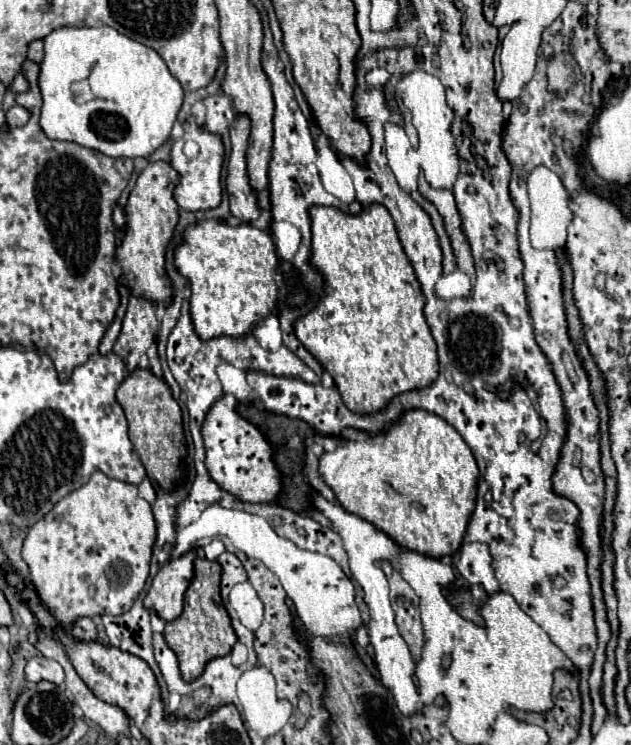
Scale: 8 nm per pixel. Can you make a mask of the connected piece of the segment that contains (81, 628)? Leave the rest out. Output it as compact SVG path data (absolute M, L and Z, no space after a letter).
M77 618L71 626L71 634L79 640L97 640L95 624L89 618Z

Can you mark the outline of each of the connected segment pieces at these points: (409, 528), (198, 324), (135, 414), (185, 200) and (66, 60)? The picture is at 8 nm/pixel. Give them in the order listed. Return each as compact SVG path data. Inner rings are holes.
M411 408L403 412L403 416L389 430L369 434L363 442L347 440L345 444L337 446L335 452L321 454L319 474L321 480L335 492L339 504L347 512L375 524L399 546L431 558L451 556L461 548L461 538L465 536L469 522L467 484L477 486L479 470L471 448L465 444L459 432L441 416L427 410Z
M203 220L197 224L191 224L183 232L183 242L173 248L173 262L181 276L187 278L191 288L191 300L189 300L189 312L191 322L199 338L215 338L215 336L245 336L249 330L269 316L271 312L277 312L277 306L289 304L299 306L307 298L307 294L301 288L291 288L287 292L287 286L295 286L293 276L287 272L281 272L279 258L275 254L275 244L271 236L265 230L259 230L247 222L239 226L229 226L221 220Z
M133 370L117 388L117 402L121 404L127 422L129 438L147 470L151 484L157 490L171 490L183 476L181 460L185 456L185 436L181 426L181 408L173 398L169 384L151 370Z
M187 118L183 122L183 136L173 140L171 144L171 166L179 172L177 194L173 192L173 196L181 210L195 212L195 210L209 210L209 208L219 206L221 202L221 180L219 178L221 178L221 168L223 168L223 154L225 154L225 148L223 148L221 136L207 132L203 126L195 122L195 118ZM187 140L193 140L199 146L199 154L195 158L187 158L183 154L183 144Z
M111 26L57 28L43 38L43 44L45 56L39 64L39 72L43 74L43 82L39 80L43 98L39 126L47 138L77 142L113 158L147 158L169 140L183 102L183 88L153 48L119 34ZM101 52L119 54L123 88L115 100L95 98L89 86L91 66L97 64Z

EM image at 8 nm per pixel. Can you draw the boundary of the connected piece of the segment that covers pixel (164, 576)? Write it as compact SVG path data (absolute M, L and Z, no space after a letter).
M195 550L165 564L153 578L153 586L145 598L145 608L157 612L163 620L173 620L183 610L183 594L193 580L193 560Z

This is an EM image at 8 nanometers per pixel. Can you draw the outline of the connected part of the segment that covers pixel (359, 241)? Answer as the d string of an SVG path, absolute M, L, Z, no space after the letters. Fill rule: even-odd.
M371 202L369 206L363 206L363 210L359 214L347 214L339 208L327 208L327 206L311 206L309 208L309 218L311 218L311 266L321 274L323 282L325 282L325 288L323 288L323 296L319 298L317 306L305 314L305 316L299 316L293 324L293 330L295 330L295 336L299 338L299 342L323 364L323 368L333 376L335 380L335 386L337 390L341 392L341 398L345 402L345 406L357 414L369 414L373 410L379 410L383 408L395 394L401 394L405 390L413 390L413 388L425 388L429 386L435 378L437 378L437 346L435 346L435 340L431 336L431 330L425 322L425 314L423 314L423 294L421 294L421 288L419 288L419 282L417 282L417 276L411 268L411 262L407 260L405 252L403 252L403 246L397 238L397 230L395 230L395 224L393 224L393 218L391 214L387 212L385 206L381 204L375 204Z

